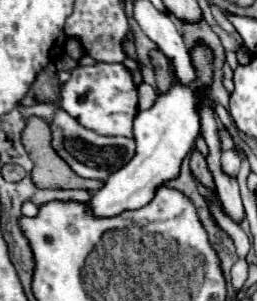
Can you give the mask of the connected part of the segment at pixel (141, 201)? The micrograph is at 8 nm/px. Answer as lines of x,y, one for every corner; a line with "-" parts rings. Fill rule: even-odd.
197,43
189,49
189,59
195,69
195,79
189,85
183,85
173,75
173,83
165,93
159,93
153,107
139,111
133,123
133,139
137,143
133,159
123,165
119,171
111,173
105,185
91,195
89,209
95,217
115,217
129,209
141,209
147,205
155,191
165,185
171,179
179,177
179,167
183,159
189,155
191,147
195,145
197,135
201,133
201,115
199,105
203,97
207,97
203,91
209,91
213,83
213,51
211,47

